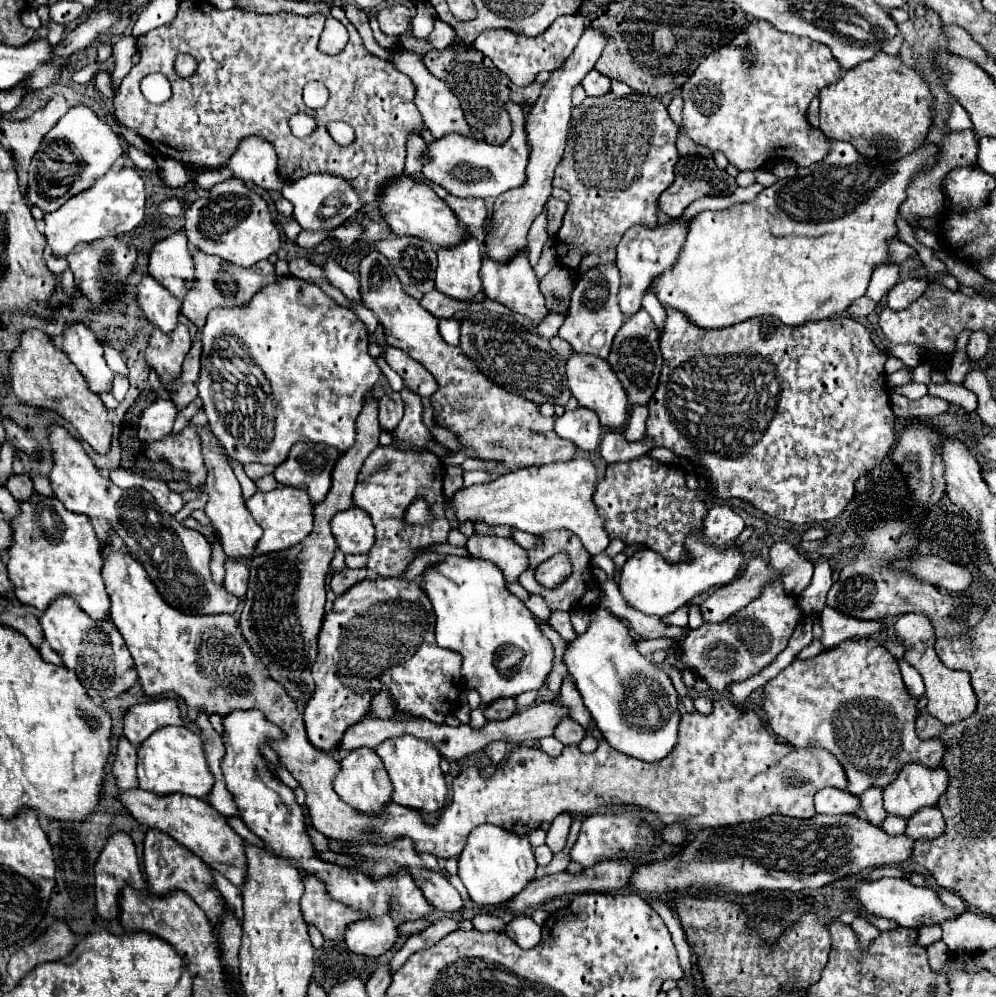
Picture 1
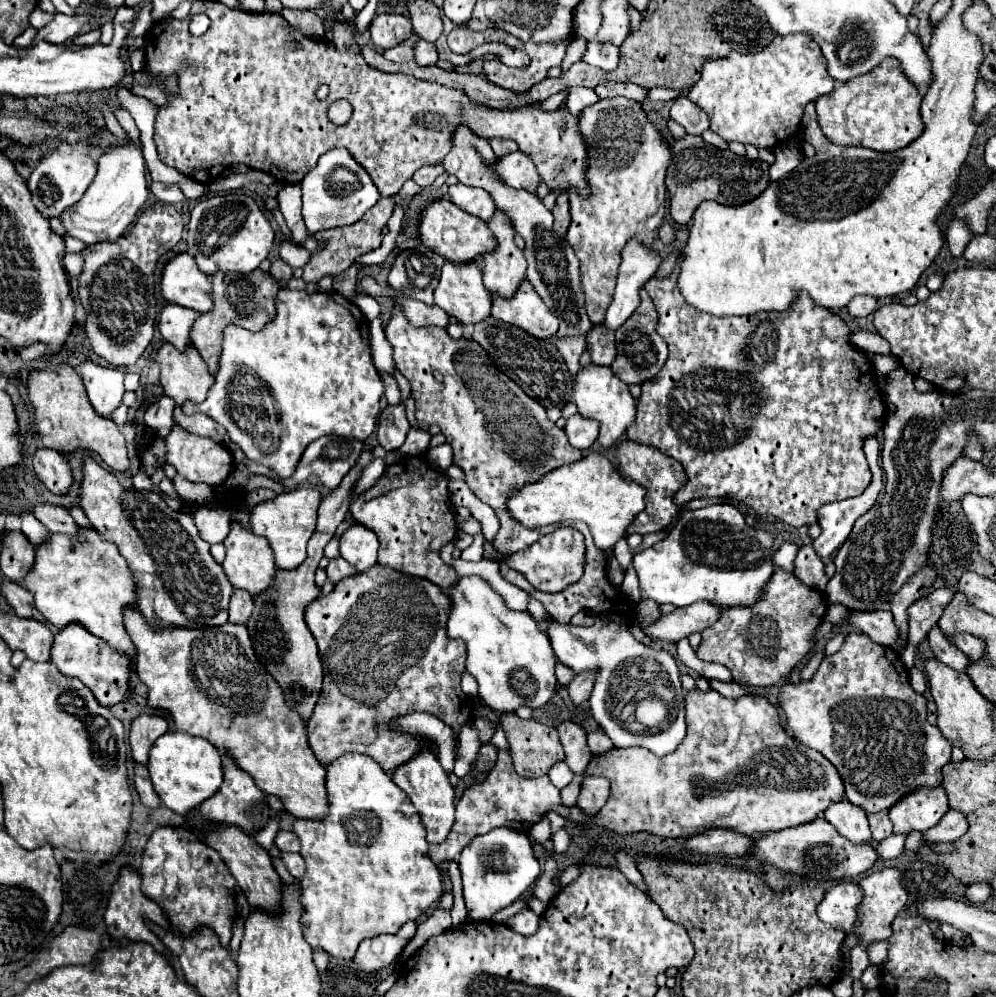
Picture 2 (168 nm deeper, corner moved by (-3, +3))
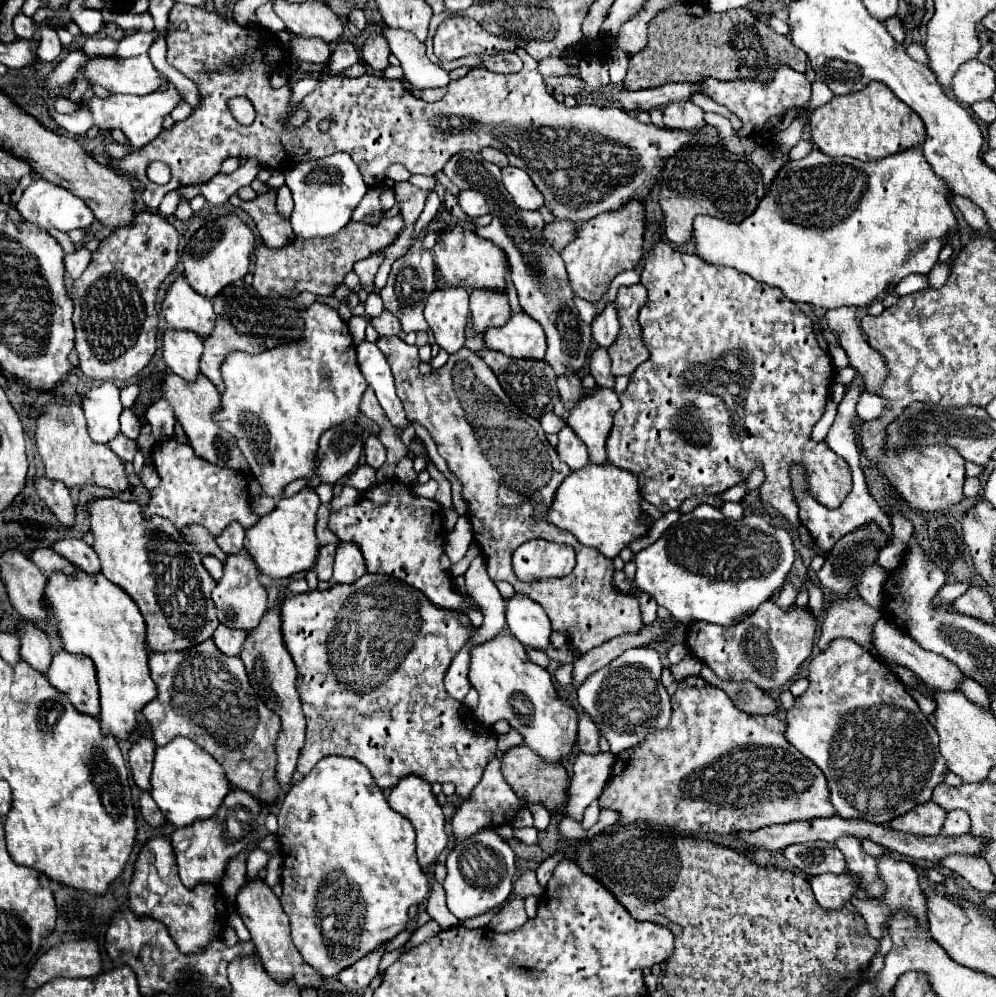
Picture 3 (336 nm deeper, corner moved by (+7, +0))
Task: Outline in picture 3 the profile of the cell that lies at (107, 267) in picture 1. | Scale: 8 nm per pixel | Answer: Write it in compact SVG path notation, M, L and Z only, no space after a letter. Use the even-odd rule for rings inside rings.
M138 213L134 227L122 227L100 243L98 251L92 253L90 265L70 291L74 301L76 353L86 377L94 381L126 381L152 361L160 321L156 293L176 265L178 231L162 215Z

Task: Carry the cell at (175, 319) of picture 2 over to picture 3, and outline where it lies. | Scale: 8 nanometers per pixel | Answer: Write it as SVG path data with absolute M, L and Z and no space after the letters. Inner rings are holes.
M168 329L162 335L162 349L166 365L182 379L196 381L200 373L200 357L204 353L204 343L196 333L178 333Z

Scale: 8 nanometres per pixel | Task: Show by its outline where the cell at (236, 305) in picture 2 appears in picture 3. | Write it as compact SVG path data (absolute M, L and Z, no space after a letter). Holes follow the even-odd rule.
M236 281L234 285L228 285L218 297L214 297L214 313L216 313L216 327L214 327L214 333L204 339L204 355L200 361L200 371L218 387L220 393L224 393L226 389L220 373L220 365L228 353L244 351L244 353L256 355L278 345L302 341L304 337L302 335L304 319L298 315L296 309L290 309L274 303L272 299L260 297L252 289L252 285L246 285L244 281Z

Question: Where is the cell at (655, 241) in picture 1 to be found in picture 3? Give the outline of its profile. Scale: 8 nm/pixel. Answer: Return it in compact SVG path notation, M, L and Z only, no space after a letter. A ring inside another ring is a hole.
M608 303L608 305L604 307L604 311L592 321L592 337L594 337L594 341L596 341L600 347L608 349L608 347L616 341L618 331L620 331L618 313L616 313L614 305Z

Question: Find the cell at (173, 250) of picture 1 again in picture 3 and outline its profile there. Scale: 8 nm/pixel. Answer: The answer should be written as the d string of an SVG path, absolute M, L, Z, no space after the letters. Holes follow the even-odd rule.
M178 277L162 305L164 317L172 329L192 331L200 337L208 337L214 329L214 309L208 297L198 297L190 285L186 285L184 277Z

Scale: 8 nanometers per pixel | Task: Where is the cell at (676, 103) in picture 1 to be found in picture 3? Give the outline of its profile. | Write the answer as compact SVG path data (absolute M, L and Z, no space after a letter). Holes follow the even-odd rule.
M690 101L670 103L664 107L664 125L668 129L698 129L704 125L704 111Z

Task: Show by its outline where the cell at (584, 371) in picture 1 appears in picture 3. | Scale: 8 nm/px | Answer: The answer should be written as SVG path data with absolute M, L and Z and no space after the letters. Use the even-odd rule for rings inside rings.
M598 387L570 413L566 423L588 447L590 463L606 463L606 439L612 429L612 417L620 409L618 395L612 389Z

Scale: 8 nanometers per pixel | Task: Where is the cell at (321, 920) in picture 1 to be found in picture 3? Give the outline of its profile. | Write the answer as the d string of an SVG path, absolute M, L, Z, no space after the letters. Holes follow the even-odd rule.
M326 757L326 759L318 761L316 767L308 775L304 775L304 779L300 783L296 783L286 793L286 797L282 799L280 811L278 811L278 825L280 825L280 829L278 829L276 837L278 837L280 849L282 849L282 859L284 859L284 863L282 863L284 893L280 897L280 903L282 903L284 913L290 917L292 941L294 941L296 949L300 951L302 959L324 977L336 977L346 967L354 965L362 957L374 953L378 947L382 947L384 943L394 939L408 925L408 907L416 905L416 903L422 903L428 897L430 883L428 883L428 877L424 875L424 871L420 869L420 865L416 861L414 829L412 829L410 823L404 821L404 817L400 813L394 813L390 809L384 793L374 785L374 779L370 777L370 771L360 761L354 761L350 757Z

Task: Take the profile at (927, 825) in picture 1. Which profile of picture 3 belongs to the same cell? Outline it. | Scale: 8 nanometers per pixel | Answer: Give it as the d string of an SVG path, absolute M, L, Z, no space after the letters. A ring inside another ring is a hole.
M950 811L948 817L946 817L942 835L956 837L956 835L964 835L968 831L970 831L970 817L968 817L968 813L966 811Z

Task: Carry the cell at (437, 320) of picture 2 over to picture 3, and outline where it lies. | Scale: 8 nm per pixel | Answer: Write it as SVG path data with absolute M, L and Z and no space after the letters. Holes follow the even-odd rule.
M382 313L380 317L376 317L376 319L372 319L372 327L376 329L376 333L380 335L380 337L390 337L390 335L400 335L400 325L398 325L398 321L396 321L396 317L392 315L392 313Z

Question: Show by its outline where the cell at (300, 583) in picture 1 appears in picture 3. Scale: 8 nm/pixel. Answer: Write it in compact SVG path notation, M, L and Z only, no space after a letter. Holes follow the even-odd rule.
M278 607L268 611L258 629L254 629L254 633L248 633L248 639L242 647L240 659L246 667L250 685L254 687L254 691L262 697L262 701L280 717L282 721L282 735L278 735L276 739L276 755L278 755L278 763L276 763L276 779L282 787L290 785L292 775L296 771L296 761L298 761L298 753L304 745L304 729L306 729L306 721L304 721L304 713L302 713L302 703L298 699L298 691L296 691L296 671L294 671L294 661L290 657L290 653L284 647L282 641L282 633L280 633L280 611Z

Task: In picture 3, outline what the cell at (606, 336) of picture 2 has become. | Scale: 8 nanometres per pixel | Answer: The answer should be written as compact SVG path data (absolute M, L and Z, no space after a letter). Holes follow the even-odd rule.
M598 347L590 355L588 367L590 367L590 375L596 379L596 385L598 387L614 389L614 375L612 375L612 369L610 369L610 357L608 357L608 351L606 349Z

